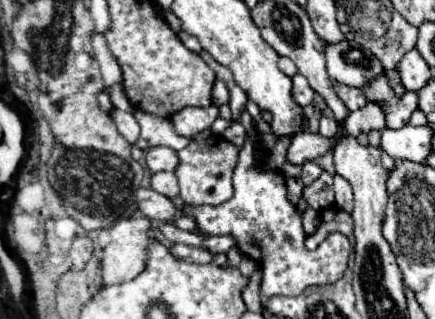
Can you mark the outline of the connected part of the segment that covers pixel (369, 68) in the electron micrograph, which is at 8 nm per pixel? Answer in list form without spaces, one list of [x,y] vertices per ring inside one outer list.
[[[342,40],[340,44],[326,44],[326,70],[328,74],[346,86],[352,88],[366,88],[370,80],[376,80],[384,74],[382,62],[372,54],[366,52],[358,42]]]

